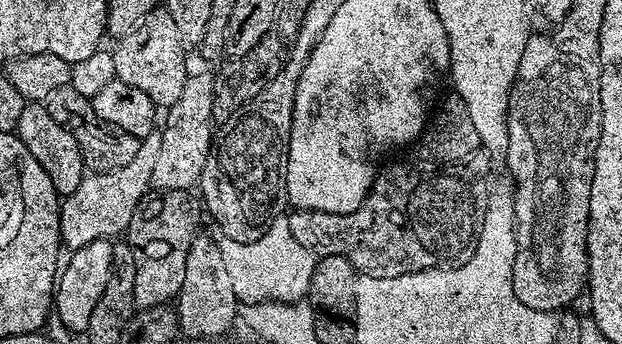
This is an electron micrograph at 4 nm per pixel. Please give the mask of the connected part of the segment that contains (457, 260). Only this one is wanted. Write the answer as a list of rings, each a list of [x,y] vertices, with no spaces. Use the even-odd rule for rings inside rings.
[[[459,97],[451,98],[445,101],[444,108],[437,115],[435,112],[434,118],[427,124],[426,130],[421,134],[415,146],[407,152],[409,155],[405,159],[400,159],[397,163],[390,164],[389,167],[381,166],[377,170],[376,180],[372,182],[372,187],[368,190],[366,201],[362,201],[362,205],[358,209],[354,209],[354,213],[322,213],[321,211],[293,210],[291,212],[293,215],[289,214],[287,220],[290,225],[290,233],[294,233],[294,241],[298,241],[298,245],[302,245],[307,251],[312,252],[317,257],[321,255],[346,257],[346,261],[350,261],[350,265],[354,265],[354,269],[361,276],[369,275],[379,279],[389,279],[390,277],[409,275],[419,271],[435,271],[445,267],[460,267],[466,261],[470,261],[470,257],[476,255],[478,237],[482,233],[482,225],[488,212],[488,188],[490,186],[488,162],[490,162],[490,156],[488,150],[484,148],[482,137],[478,137],[478,129],[474,129],[474,121],[470,121],[470,113],[466,109],[463,99]]]

